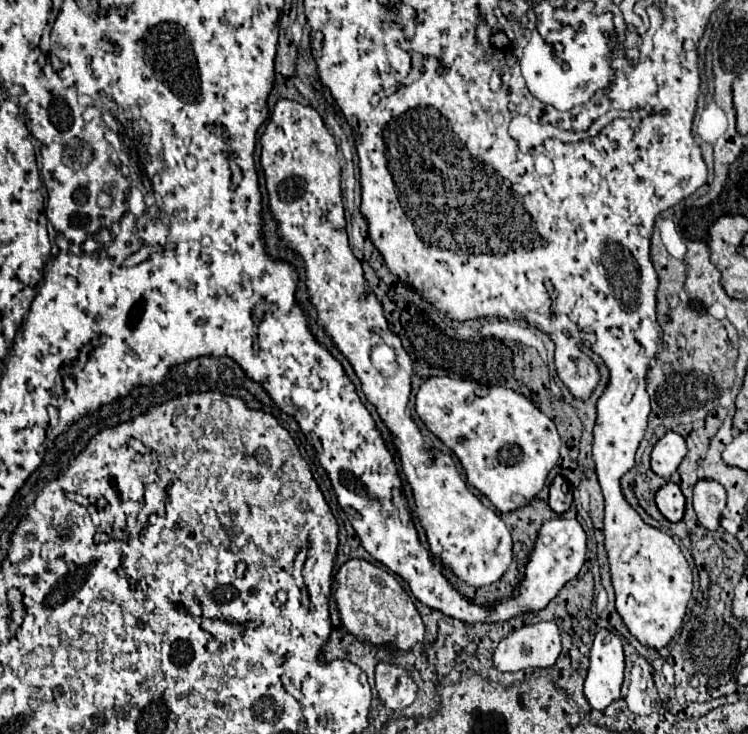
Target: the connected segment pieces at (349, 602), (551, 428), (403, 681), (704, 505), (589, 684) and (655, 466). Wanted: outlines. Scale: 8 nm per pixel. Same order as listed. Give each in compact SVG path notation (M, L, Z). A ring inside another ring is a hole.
M355 558L347 560L337 576L337 606L341 612L341 624L347 632L357 636L359 640L369 640L371 644L393 644L393 648L409 650L413 644L423 640L423 622L419 618L419 612L411 600L411 596L403 590L403 586L397 582L397 578L367 560Z
M431 376L421 384L417 392L415 410L425 422L425 426L457 454L465 468L469 484L473 484L481 494L485 494L491 504L501 512L517 510L519 506L525 506L535 494L539 494L549 470L559 460L561 440L553 420L545 416L529 398L511 388L479 386L477 382L469 380Z
M379 662L375 668L375 688L383 704L391 710L405 708L417 698L417 684L409 670L399 664Z
M699 480L693 488L693 508L697 512L699 522L709 528L717 530L721 520L721 510L725 508L725 490L715 480Z
M599 630L595 634L585 678L585 698L595 710L603 710L619 698L623 668L625 662L621 640L609 630Z
M667 432L659 438L651 452L651 470L663 478L669 478L685 456L685 440L677 432Z

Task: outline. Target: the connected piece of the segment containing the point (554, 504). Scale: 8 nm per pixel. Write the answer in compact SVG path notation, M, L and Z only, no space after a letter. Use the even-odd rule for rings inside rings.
M557 476L549 488L549 506L557 514L563 514L565 510L569 510L571 502L573 502L573 492L571 492L569 482L563 476Z

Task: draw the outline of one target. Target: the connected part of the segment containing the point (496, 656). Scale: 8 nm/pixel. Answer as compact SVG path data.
M555 620L549 622L537 622L537 624L527 624L517 630L511 630L501 642L497 644L493 652L493 662L495 668L501 672L517 672L521 668L549 668L555 664L555 660L561 654L561 634L559 626Z

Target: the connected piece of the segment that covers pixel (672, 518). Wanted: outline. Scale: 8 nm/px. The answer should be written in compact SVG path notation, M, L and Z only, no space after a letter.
M667 482L665 486L661 486L655 494L655 504L659 508L659 512L669 520L669 522L679 522L683 518L685 512L685 498L679 490L677 484Z

